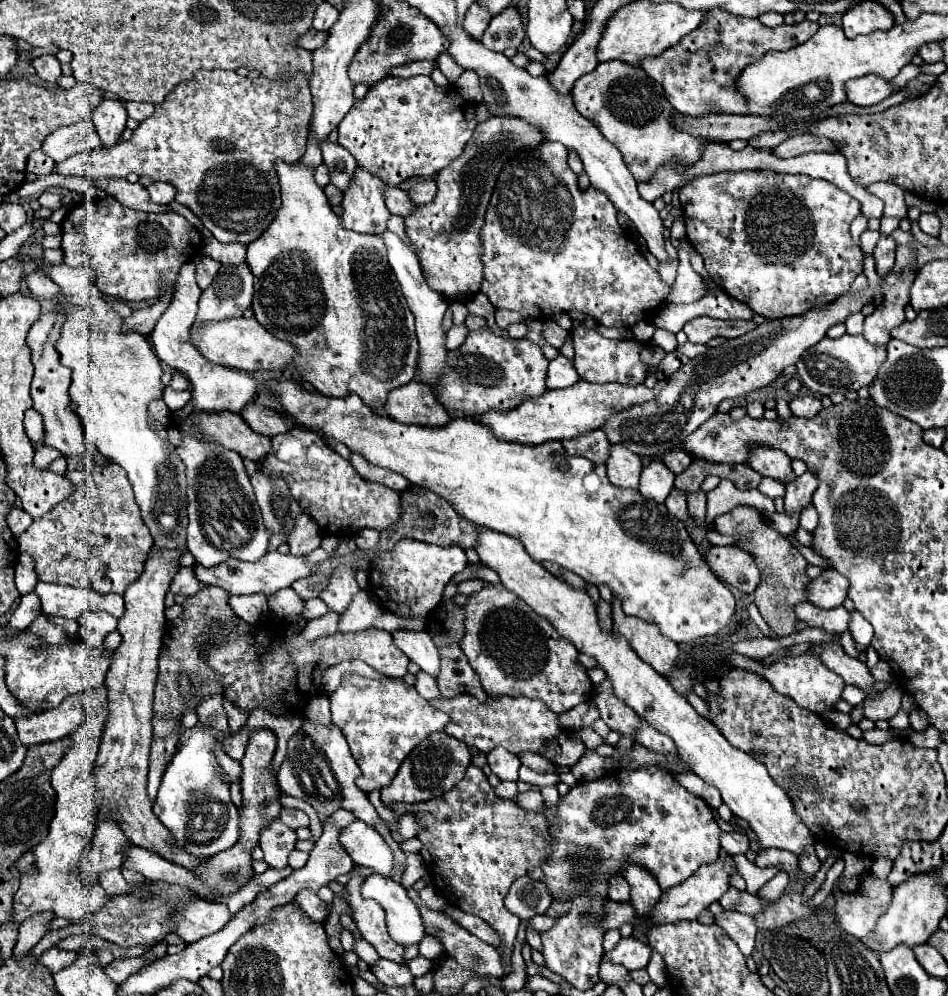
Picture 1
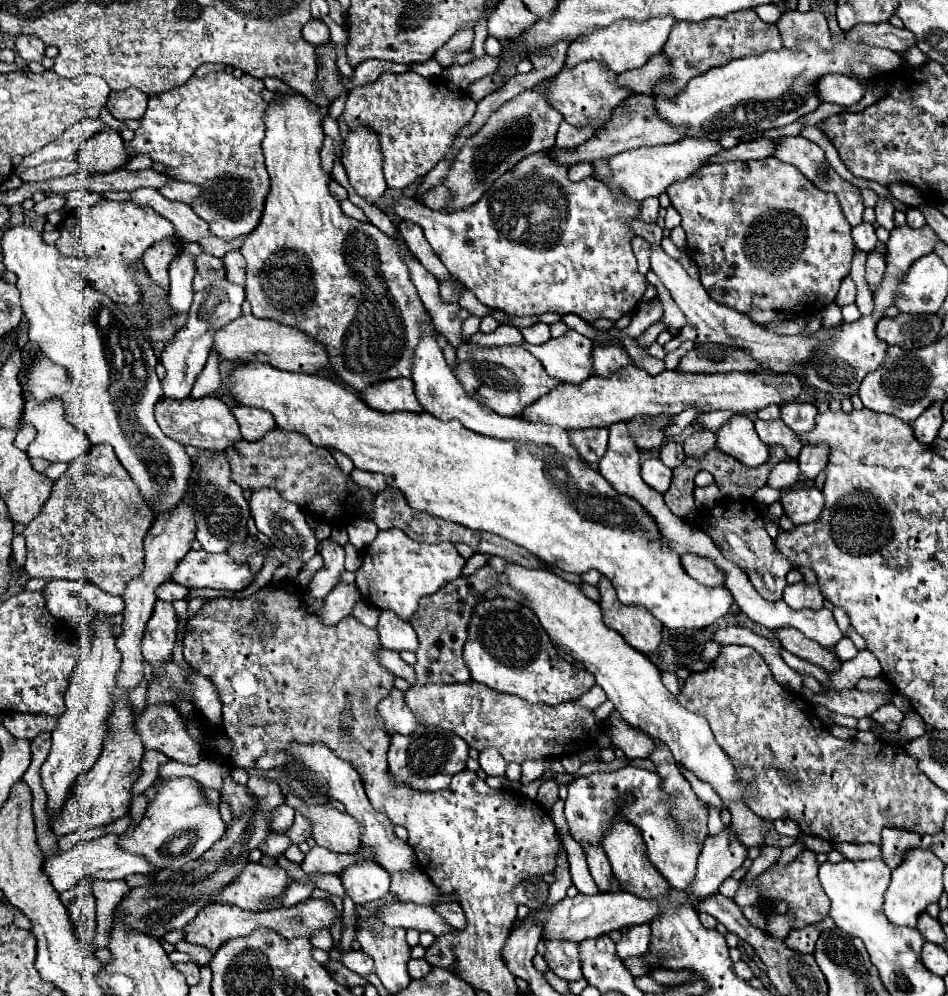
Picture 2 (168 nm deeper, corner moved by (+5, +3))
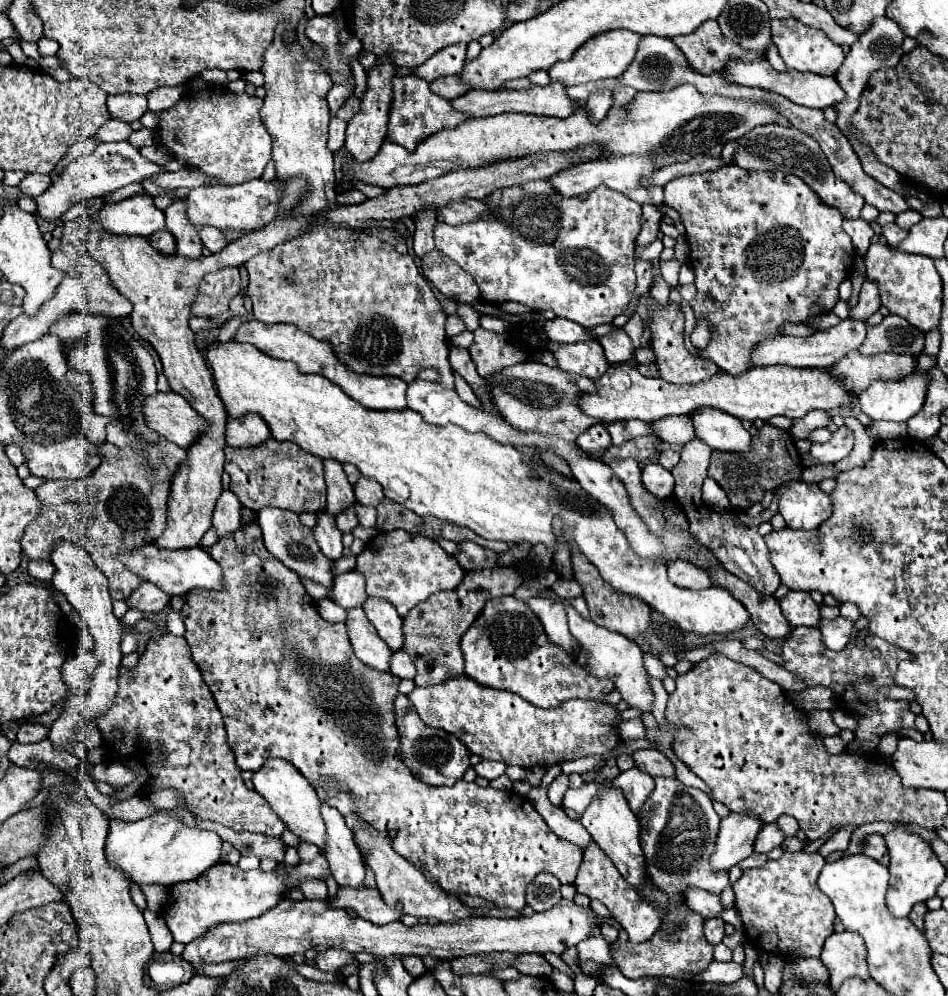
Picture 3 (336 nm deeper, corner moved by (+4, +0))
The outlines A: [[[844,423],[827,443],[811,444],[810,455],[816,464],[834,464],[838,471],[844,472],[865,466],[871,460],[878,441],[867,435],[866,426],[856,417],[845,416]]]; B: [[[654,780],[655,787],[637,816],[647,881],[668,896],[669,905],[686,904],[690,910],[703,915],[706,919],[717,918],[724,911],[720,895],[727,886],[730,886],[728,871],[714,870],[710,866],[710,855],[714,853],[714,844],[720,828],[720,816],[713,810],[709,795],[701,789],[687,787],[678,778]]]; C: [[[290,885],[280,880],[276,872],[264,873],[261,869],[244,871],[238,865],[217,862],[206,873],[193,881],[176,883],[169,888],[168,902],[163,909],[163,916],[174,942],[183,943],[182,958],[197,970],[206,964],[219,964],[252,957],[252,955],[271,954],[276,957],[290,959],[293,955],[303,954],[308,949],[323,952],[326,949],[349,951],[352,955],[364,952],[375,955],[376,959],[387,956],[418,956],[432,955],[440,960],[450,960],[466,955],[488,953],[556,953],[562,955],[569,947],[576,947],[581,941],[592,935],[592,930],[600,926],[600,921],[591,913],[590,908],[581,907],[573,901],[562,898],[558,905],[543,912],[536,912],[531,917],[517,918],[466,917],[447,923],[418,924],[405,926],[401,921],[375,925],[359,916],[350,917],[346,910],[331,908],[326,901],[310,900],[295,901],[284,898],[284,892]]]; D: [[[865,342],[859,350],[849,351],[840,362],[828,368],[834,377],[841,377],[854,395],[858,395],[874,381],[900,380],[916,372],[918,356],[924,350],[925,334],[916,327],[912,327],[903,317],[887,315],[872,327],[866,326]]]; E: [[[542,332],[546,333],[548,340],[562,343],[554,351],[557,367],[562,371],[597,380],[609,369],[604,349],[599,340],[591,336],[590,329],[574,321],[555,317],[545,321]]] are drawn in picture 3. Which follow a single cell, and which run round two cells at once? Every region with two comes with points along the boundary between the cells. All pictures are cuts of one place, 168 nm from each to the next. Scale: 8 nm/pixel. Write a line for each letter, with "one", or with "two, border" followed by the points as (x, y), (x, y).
A: two, border (844, 425), (852, 431), (854, 437), (853, 445), (850, 452), (834, 464)
B: two, border (719, 896), (700, 887), (688, 887), (683, 892), (686, 903)
C: two, border (283, 897), (263, 914), (240, 922), (216, 924), (185, 945)
D: two, border (858, 352), (868, 355), (886, 351), (909, 353), (917, 356)
E: two, border (593, 338), (577, 341), (562, 344)

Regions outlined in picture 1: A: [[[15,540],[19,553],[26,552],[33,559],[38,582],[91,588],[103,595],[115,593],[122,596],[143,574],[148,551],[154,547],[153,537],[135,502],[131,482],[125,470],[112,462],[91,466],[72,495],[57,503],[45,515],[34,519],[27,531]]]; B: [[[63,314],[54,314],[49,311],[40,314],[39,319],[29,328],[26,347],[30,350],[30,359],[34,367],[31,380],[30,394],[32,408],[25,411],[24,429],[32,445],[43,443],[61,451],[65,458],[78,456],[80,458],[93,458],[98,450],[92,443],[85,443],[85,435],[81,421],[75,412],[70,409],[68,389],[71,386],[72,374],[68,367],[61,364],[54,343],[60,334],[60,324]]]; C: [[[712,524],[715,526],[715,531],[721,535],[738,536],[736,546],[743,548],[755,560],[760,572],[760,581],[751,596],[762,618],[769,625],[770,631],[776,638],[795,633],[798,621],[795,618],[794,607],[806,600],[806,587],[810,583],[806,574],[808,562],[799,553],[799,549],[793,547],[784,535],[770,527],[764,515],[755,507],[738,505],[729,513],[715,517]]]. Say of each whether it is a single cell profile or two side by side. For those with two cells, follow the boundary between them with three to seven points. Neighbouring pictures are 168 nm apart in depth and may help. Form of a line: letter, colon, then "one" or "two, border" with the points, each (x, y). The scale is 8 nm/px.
A: one
B: two, border (31, 409), (34, 409), (42, 419), (44, 441)
C: one

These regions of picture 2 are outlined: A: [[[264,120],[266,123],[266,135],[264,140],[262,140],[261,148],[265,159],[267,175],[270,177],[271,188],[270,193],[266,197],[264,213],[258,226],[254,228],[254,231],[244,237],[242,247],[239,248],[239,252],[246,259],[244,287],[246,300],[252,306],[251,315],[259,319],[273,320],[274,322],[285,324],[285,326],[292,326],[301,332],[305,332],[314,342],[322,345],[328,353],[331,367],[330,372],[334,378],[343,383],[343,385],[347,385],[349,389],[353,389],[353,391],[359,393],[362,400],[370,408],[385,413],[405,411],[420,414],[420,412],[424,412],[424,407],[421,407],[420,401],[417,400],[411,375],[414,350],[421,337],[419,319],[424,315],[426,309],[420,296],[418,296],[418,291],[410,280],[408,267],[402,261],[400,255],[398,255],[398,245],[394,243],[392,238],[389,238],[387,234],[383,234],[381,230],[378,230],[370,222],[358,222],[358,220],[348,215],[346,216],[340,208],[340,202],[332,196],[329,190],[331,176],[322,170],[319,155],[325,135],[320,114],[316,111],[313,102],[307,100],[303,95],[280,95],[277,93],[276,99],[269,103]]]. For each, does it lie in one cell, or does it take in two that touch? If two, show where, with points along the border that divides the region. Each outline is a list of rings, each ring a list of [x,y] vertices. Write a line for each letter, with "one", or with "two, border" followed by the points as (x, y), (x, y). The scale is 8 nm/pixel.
A: two, border (410, 377), (401, 376), (384, 379), (368, 386), (360, 394)

